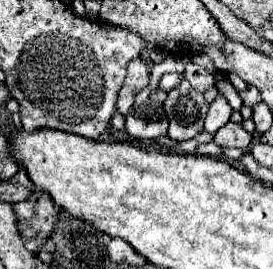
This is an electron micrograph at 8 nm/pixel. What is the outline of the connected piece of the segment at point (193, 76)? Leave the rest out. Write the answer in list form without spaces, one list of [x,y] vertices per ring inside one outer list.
[[[195,63],[186,66],[183,76],[189,81],[191,86],[198,92],[201,92],[201,94],[204,94],[205,91],[214,86],[216,82],[211,73]]]

